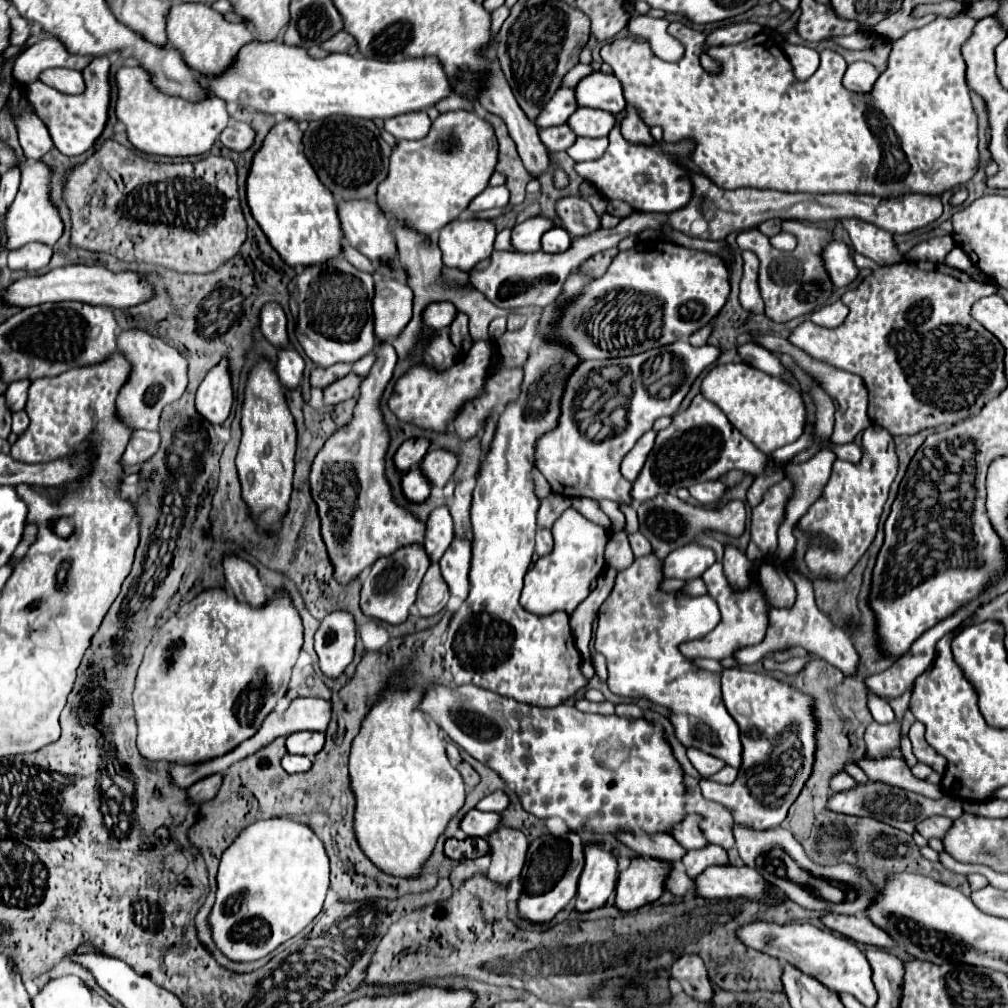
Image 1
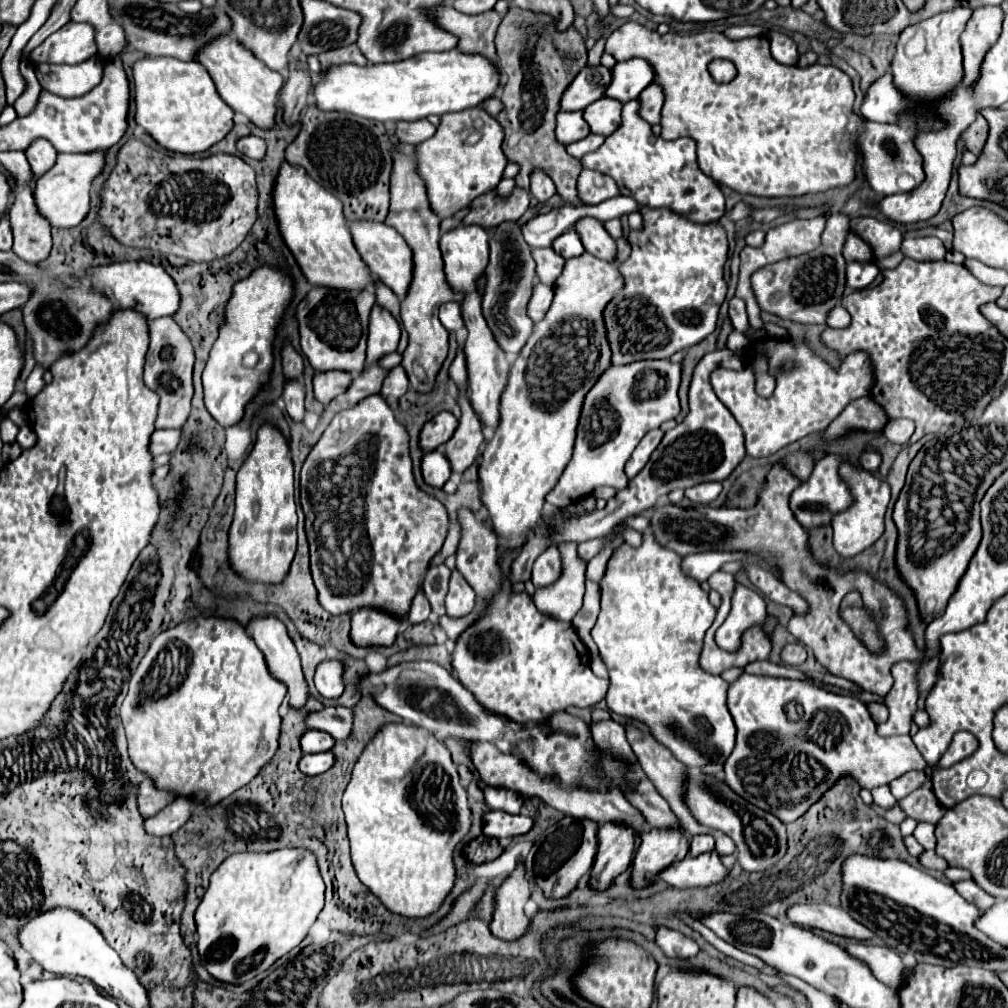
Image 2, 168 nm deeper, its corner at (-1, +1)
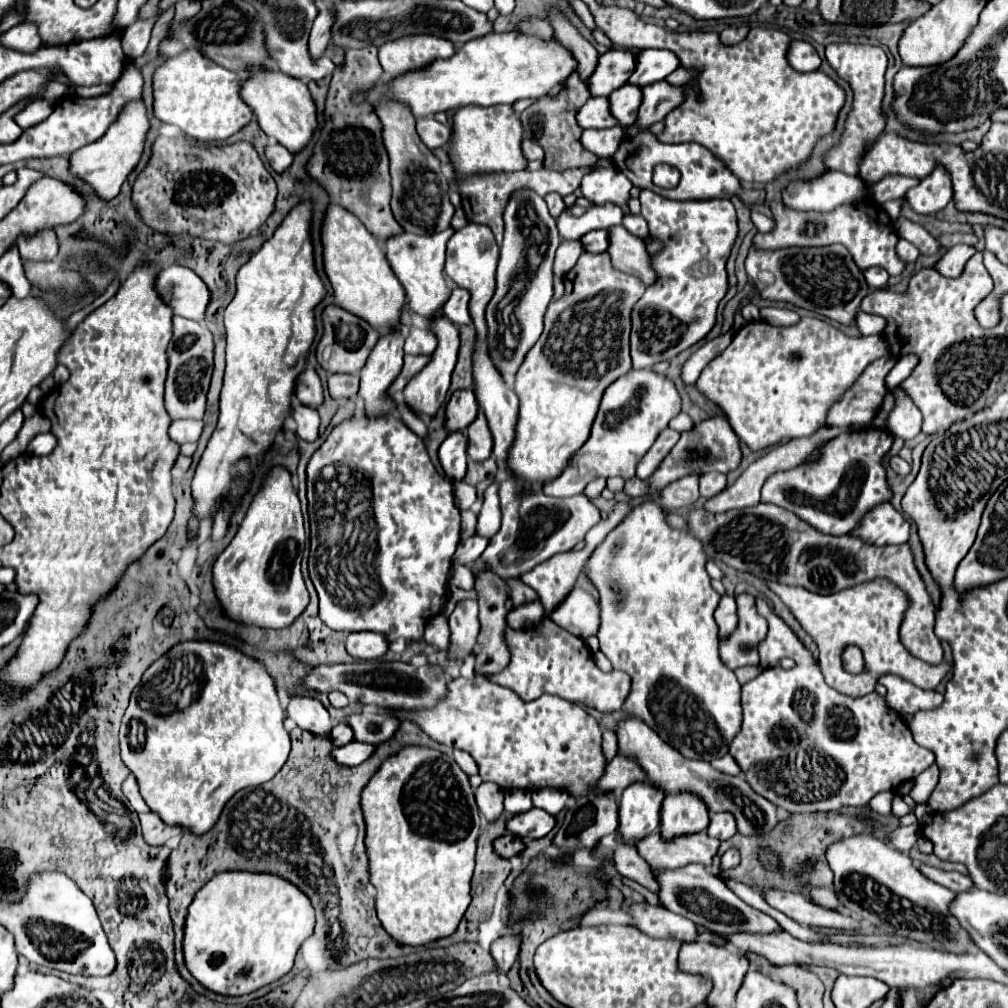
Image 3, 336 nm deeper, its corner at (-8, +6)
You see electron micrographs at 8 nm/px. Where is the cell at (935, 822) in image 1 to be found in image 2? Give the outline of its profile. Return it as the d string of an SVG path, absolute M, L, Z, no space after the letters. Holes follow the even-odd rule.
M930 780L922 788L914 790L906 798L902 798L900 806L916 822L930 822L930 824L938 824L946 812L946 808L940 808L940 804L932 792Z

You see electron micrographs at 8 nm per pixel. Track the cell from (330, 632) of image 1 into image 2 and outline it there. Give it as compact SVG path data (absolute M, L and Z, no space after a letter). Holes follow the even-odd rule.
M322 660L316 666L314 684L316 684L316 690L324 698L338 698L344 692L344 662L342 660Z

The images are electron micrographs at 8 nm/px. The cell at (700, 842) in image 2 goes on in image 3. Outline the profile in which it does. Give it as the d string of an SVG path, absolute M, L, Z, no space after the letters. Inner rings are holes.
M719 811L719 813L711 815L711 823L707 827L709 837L725 841L725 839L731 839L735 833L737 833L735 817L729 811Z

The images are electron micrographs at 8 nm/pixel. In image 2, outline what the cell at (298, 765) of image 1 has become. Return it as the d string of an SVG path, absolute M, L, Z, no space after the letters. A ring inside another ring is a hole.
M322 752L322 754L304 754L298 762L300 772L308 776L316 776L326 772L334 764L334 754L332 752Z

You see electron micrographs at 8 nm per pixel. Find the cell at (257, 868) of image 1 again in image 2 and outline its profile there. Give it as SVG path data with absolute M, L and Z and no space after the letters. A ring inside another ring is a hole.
M280 848L270 852L230 854L210 876L210 886L196 910L198 952L204 968L222 982L242 984L270 968L280 956L298 946L324 908L326 886L314 852L306 848Z

